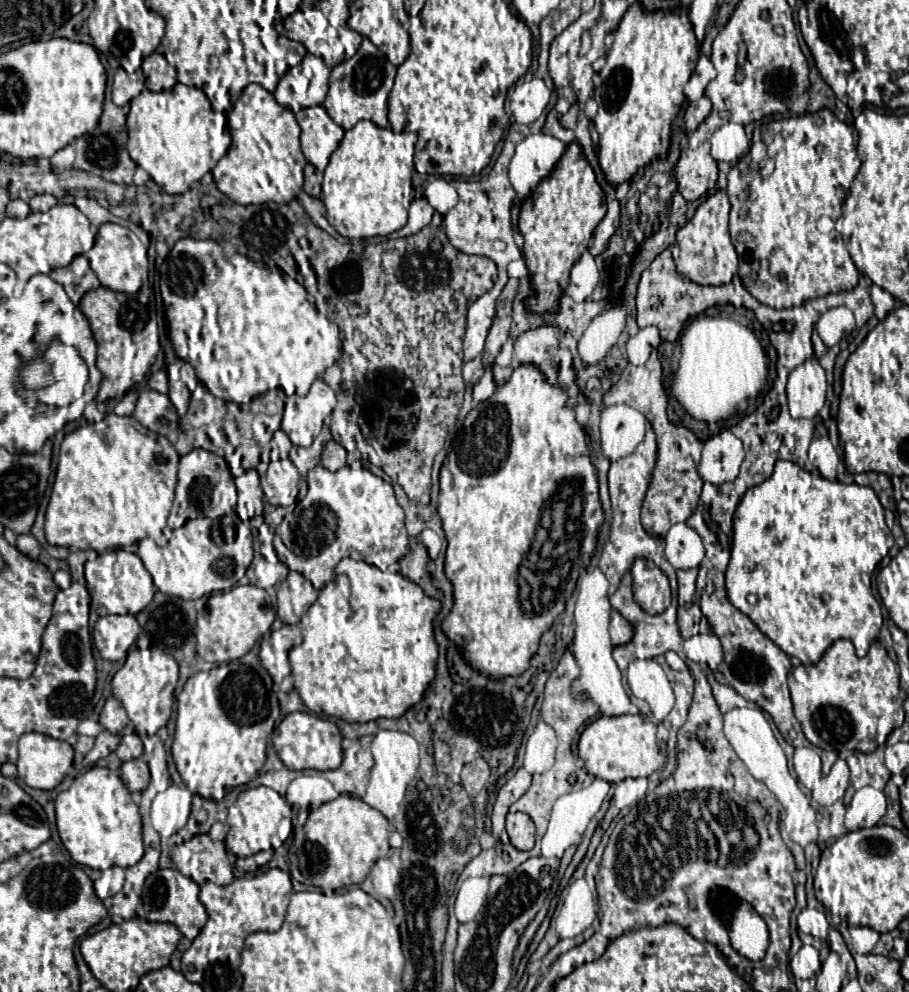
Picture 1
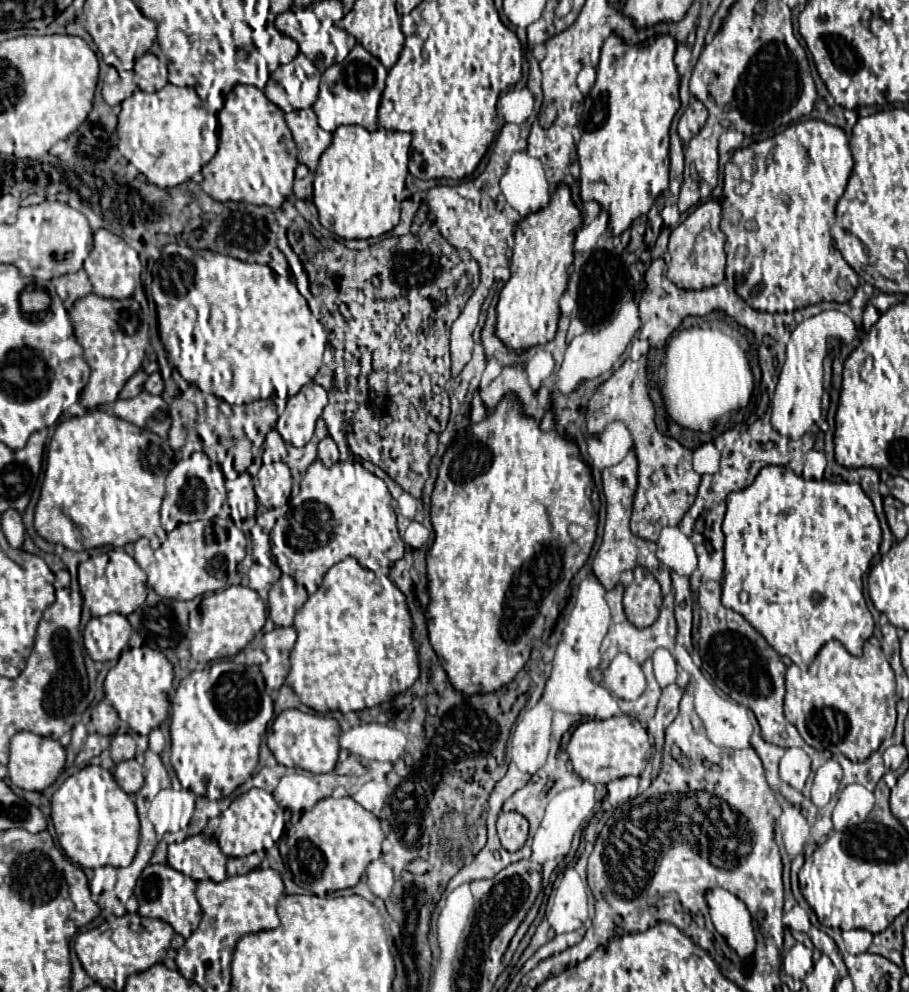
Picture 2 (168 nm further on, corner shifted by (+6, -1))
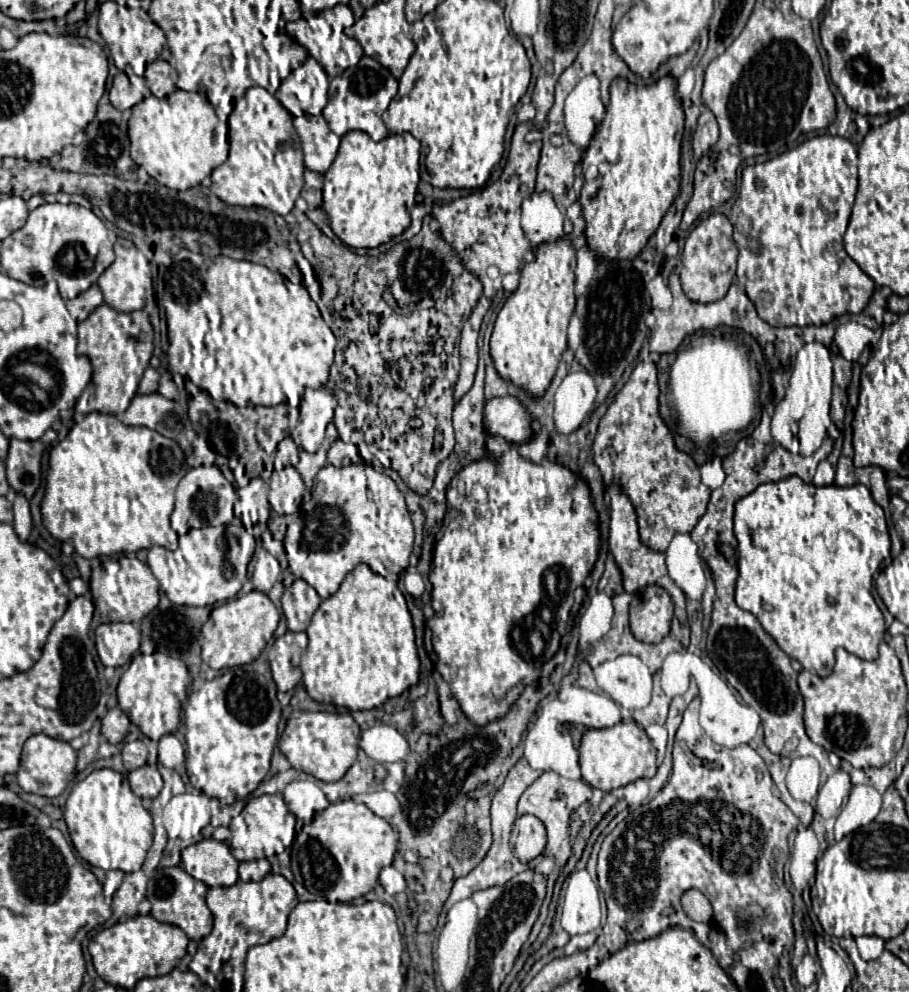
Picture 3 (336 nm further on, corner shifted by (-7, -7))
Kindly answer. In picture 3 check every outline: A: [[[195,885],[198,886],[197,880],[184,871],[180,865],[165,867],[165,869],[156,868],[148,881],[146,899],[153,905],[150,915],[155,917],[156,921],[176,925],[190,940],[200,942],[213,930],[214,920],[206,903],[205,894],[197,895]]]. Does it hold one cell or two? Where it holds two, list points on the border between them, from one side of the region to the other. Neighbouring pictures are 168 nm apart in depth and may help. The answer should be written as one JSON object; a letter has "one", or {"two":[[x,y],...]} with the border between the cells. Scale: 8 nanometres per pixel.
{"A":"one"}

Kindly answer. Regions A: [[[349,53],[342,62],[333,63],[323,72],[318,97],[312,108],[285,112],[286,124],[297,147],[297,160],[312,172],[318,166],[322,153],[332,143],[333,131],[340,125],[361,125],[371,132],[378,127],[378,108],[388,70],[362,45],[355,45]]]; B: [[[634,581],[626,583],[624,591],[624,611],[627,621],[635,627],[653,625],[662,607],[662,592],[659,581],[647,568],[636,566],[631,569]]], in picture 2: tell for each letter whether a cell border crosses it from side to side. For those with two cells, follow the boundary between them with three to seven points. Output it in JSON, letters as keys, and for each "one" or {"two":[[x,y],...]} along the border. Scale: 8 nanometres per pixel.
{"A":{"two":[[312,107],[317,122],[325,130],[332,132]]},"B":"one"}

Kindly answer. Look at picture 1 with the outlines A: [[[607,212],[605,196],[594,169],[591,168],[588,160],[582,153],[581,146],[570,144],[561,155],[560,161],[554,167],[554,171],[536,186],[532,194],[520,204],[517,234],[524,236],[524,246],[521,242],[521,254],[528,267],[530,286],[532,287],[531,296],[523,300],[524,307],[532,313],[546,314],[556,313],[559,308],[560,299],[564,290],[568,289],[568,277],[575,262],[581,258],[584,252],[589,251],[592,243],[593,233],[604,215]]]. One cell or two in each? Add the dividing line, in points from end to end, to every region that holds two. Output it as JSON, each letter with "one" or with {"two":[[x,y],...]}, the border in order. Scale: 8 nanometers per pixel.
{"A":"one"}

